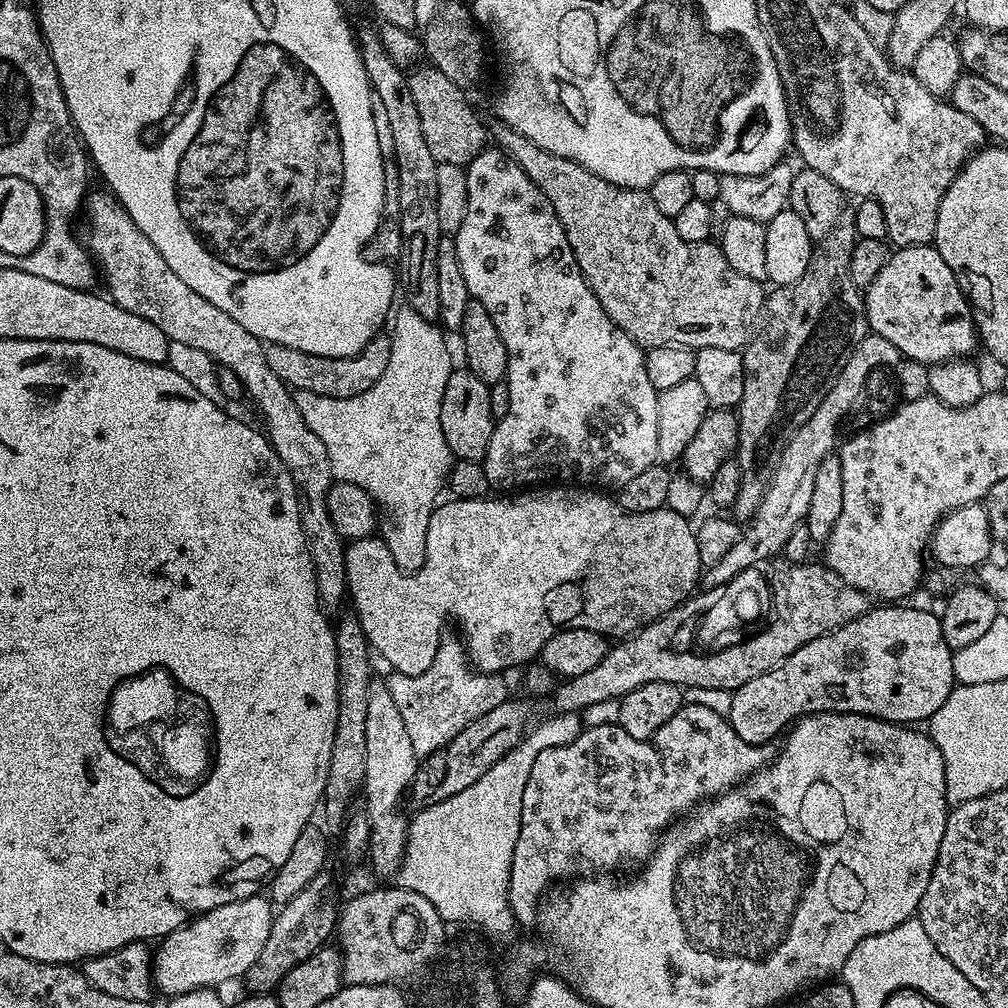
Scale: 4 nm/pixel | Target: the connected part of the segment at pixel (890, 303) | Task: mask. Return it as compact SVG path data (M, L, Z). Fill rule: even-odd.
M932 244L896 248L863 298L869 329L894 345L903 359L931 366L971 357L971 352L978 348L972 306L958 286L954 270L946 266L942 254Z

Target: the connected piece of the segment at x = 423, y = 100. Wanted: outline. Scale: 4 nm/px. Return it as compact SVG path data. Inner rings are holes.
M417 67L416 73L408 76L410 94L414 98L414 106L418 110L418 118L422 122L422 134L426 137L426 146L430 154L434 154L437 164L453 164L464 168L479 152L484 151L484 124L478 113L472 109L468 101L469 93L458 87L446 74L437 68Z

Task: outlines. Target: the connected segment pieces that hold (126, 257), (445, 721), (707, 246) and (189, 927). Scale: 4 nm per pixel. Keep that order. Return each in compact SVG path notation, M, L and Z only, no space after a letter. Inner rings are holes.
M89 191L82 205L82 220L83 216L82 240L102 273L102 284L108 287L106 292L112 303L122 306L122 310L130 310L130 314L138 314L138 318L146 318L146 322L154 322L154 326L158 326L158 330L162 330L162 334L166 334L173 345L185 344L196 352L216 356L217 365L232 368L234 374L238 374L247 399L256 403L264 419L262 428L268 441L278 458L282 458L296 487L296 495L300 497L302 534L314 562L320 606L325 613L339 613L340 603L345 603L348 590L344 561L346 541L338 534L338 530L334 530L334 522L330 522L330 514L326 510L326 494L334 483L332 467L326 446L322 446L318 434L306 426L296 405L293 389L284 384L282 378L274 374L274 370L270 370L270 362L266 362L264 353L265 341L250 334L250 330L234 322L230 314L218 310L218 306L206 302L206 298L194 294L194 290L190 290L190 286L186 286L186 282L182 282L182 278L178 278L178 274L166 266L166 258L162 258L154 242L150 242L150 238L146 238L146 234L134 226L130 214L126 214L120 201L111 192Z
M445 635L441 639L438 654L434 654L434 662L430 662L430 670L422 670L422 674L417 676L392 674L386 680L390 694L402 714L402 722L406 722L410 742L420 758L433 756L455 736L462 734L470 722L478 722L482 714L490 714L494 706L510 696L504 685L505 677L500 674L477 674L468 663L463 639L453 636Z
M497 123L495 127L497 140L495 140L495 143L498 145L500 151L507 152L508 157L515 164L522 166L526 178L530 178L530 182L534 182L534 186L538 186L538 190L542 190L542 194L546 194L550 206L554 206L554 214L558 214L558 222L562 222L562 230L566 230L566 238L570 242L570 250L574 250L574 258L578 262L578 266L582 270L582 274L586 278L586 282L590 286L594 298L598 298L602 310L606 310L608 317L635 344L640 345L645 350L657 348L658 346L670 346L671 344L677 344L683 348L693 350L697 348L709 348L710 346L718 346L718 350L743 349L744 345L748 343L750 337L753 335L754 329L757 327L758 321L765 311L766 288L761 281L755 280L754 278L746 278L746 274L738 274L738 270L734 270L734 266L730 266L730 262L726 262L719 243L709 242L707 240L703 240L702 242L684 241L678 234L675 219L659 212L655 208L654 202L648 197L647 191L639 188L614 186L606 178L598 178L598 174L594 174L590 170L578 166L578 162L570 162L570 158L562 158L558 154L550 154L550 150L542 150L542 146L534 146L534 142L530 142L530 138L526 138L518 130L508 128L501 123Z
M257 894L250 898L242 898L238 902L226 902L226 906L218 906L209 912L201 912L189 919L181 928L175 928L169 936L159 941L152 957L152 979L157 993L164 998L186 994L198 988L219 989L227 980L239 981L258 962L258 954L262 954L262 946L266 946L266 938L270 938L274 905L267 895Z

